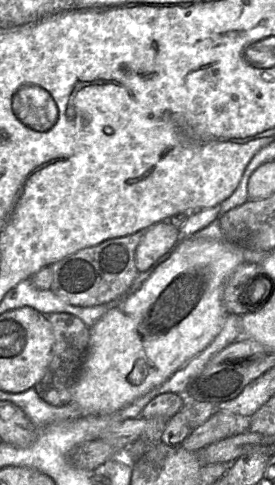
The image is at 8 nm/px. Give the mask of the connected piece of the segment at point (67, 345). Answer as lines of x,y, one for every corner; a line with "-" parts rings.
50,313
44,315
51,324
54,334
52,359
44,376
34,388
47,404
62,406
72,403
73,386
87,356
91,333
90,328
81,319
71,314

